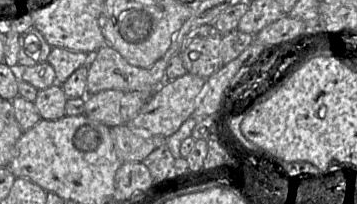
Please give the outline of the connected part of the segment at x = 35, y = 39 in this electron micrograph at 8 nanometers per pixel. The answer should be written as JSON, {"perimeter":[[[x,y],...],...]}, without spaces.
{"perimeter":[[[34,26],[20,33],[18,38],[19,67],[29,67],[46,62],[51,49],[51,45]]]}

